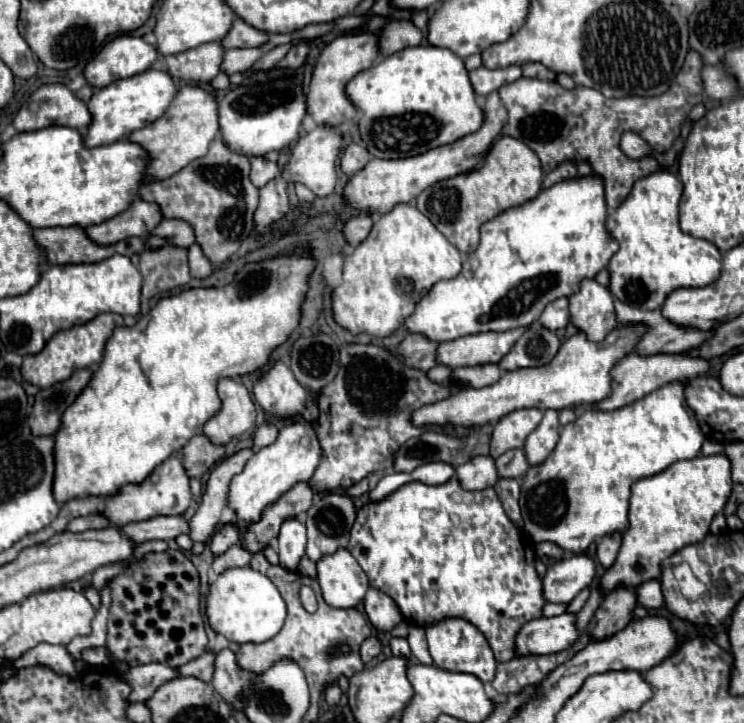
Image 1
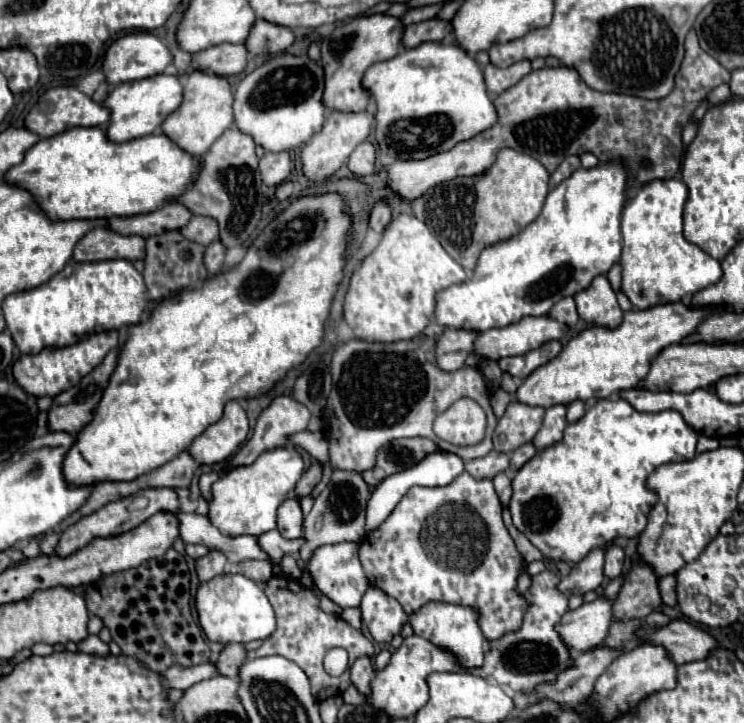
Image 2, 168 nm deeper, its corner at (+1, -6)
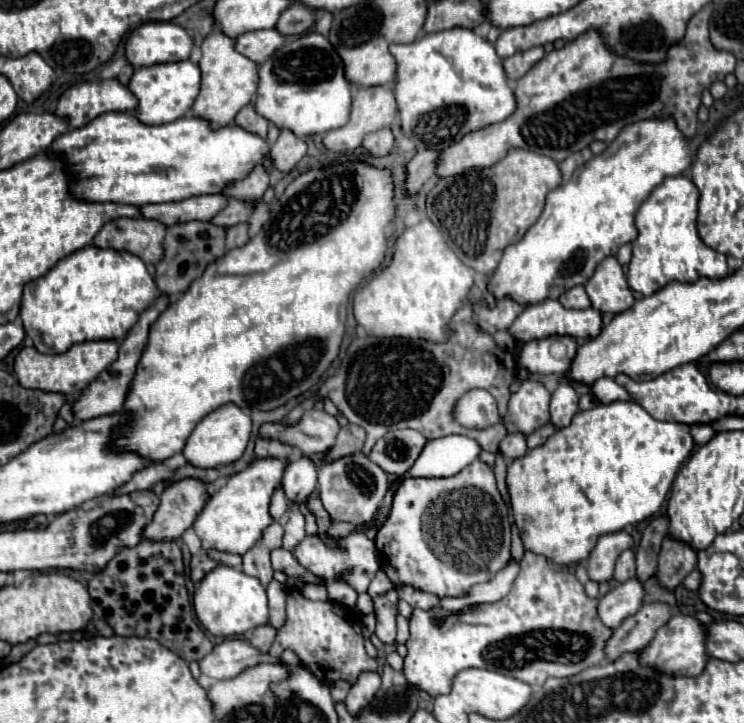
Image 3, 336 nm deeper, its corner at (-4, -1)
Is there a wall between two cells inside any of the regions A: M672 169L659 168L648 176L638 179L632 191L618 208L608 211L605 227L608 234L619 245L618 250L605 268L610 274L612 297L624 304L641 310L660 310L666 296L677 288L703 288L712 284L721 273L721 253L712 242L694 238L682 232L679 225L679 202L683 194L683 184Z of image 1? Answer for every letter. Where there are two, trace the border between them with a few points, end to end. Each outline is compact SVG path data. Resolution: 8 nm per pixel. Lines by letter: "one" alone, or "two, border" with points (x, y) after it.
A: one

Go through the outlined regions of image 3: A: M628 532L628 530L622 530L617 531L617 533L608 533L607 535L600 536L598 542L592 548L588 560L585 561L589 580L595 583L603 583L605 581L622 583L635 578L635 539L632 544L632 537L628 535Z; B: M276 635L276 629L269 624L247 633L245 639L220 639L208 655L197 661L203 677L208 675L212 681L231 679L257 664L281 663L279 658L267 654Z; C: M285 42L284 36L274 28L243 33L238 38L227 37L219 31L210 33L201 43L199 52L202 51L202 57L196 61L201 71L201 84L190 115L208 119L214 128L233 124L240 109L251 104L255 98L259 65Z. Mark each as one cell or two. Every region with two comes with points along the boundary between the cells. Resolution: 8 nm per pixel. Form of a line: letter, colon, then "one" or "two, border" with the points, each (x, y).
A: two, border (633, 549), (626, 548), (614, 561), (613, 580)
B: two, border (245, 638), (247, 642), (266, 654)
C: two, border (235, 38), (233, 46), (258, 65)

